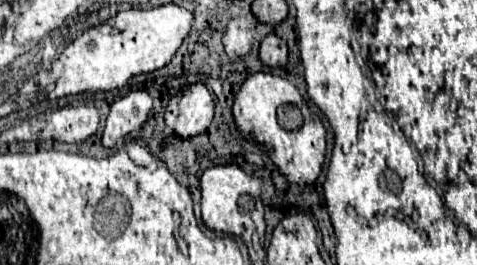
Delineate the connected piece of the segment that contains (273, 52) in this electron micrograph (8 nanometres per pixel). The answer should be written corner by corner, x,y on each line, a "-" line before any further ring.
267,34
259,44
259,60
269,68
279,68
287,62
287,44
277,34

